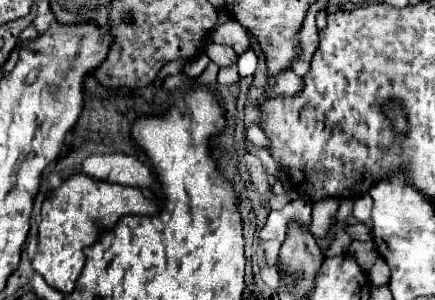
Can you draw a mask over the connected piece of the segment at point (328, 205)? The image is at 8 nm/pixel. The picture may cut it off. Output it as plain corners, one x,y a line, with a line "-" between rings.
336,199
316,201
312,209
312,223
310,223
312,235
324,239
328,229
332,227
332,215
336,215

